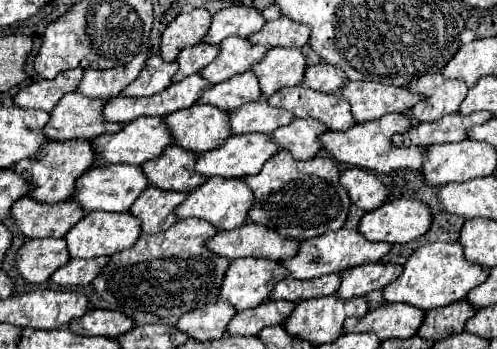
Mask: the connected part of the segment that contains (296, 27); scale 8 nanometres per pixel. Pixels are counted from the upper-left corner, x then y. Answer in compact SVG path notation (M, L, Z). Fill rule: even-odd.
M288 18L268 20L260 32L248 36L252 44L264 44L268 48L284 46L284 48L302 48L308 42L310 28L306 24L292 22Z

